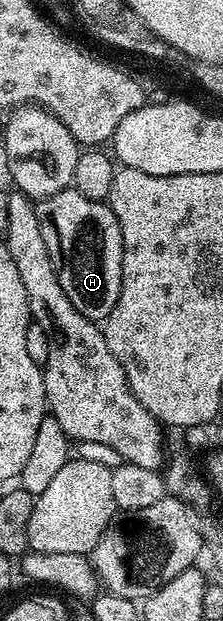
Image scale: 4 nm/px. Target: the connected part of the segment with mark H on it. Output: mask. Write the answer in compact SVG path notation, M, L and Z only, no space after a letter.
M72 189L40 200L36 208L39 230L43 233L43 241L47 241L47 253L51 253L51 261L55 265L59 285L63 285L63 293L71 297L71 305L75 305L75 309L79 309L83 317L103 321L109 316L111 309L115 309L115 301L119 301L123 273L123 237L115 213L109 208L108 202L91 201L91 197L83 197L83 193Z

